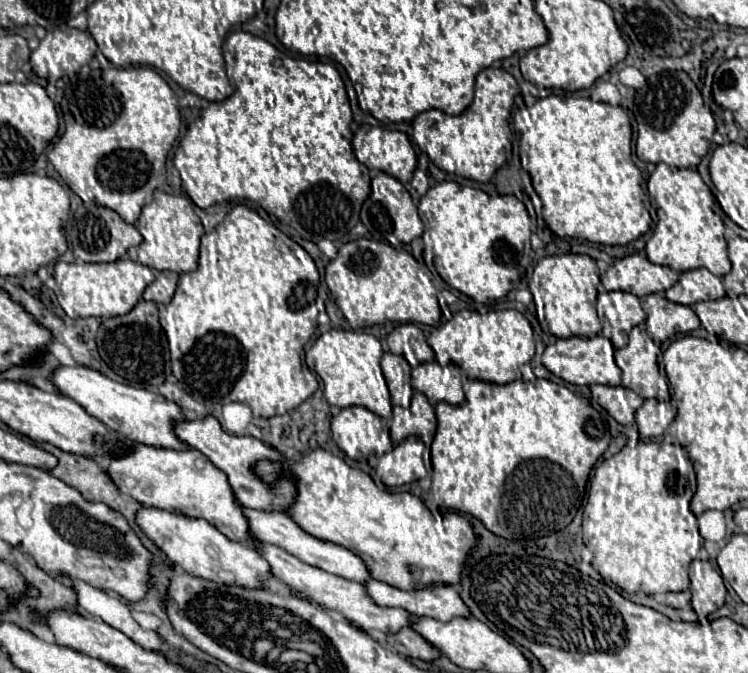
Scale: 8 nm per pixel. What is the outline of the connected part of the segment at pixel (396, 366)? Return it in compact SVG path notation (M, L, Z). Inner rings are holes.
M385 352L381 358L381 370L387 380L391 402L395 406L408 408L413 396L411 387L411 366L403 356Z

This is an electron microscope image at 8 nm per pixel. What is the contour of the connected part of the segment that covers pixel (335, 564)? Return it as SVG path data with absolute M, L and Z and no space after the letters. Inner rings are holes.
M243 508L245 516L249 518L249 528L253 532L255 538L259 538L261 542L267 544L275 544L287 552L291 552L293 556L297 556L299 560L317 566L325 572L331 572L335 576L365 584L367 580L371 580L369 576L369 568L365 564L365 560L361 560L361 556L349 552L347 548L341 548L339 544L329 544L327 540L317 540L315 536L309 536L309 532L305 532L303 528L297 528L295 520L289 520L287 514L279 514L279 512L261 512L261 510L253 510L253 508Z

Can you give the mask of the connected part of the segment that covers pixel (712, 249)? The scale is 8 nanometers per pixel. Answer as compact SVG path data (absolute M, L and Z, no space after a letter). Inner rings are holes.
M657 164L655 172L649 176L647 190L659 218L657 228L645 246L647 258L653 264L663 264L677 272L707 268L715 276L725 276L731 270L731 262L723 238L725 226L721 220L721 208L697 169L673 169L667 164Z

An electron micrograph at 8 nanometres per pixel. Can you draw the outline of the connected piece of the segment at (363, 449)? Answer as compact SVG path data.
M349 406L333 416L331 436L335 444L353 460L383 456L393 450L388 425L381 416L363 406Z

